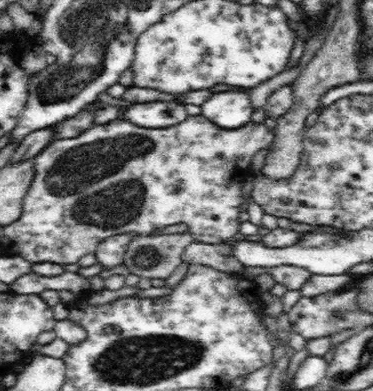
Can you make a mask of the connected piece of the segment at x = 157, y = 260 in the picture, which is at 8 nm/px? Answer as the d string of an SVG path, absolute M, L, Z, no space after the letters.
M183 233L133 236L122 264L137 276L167 279L181 264L185 249L191 243L191 236Z

